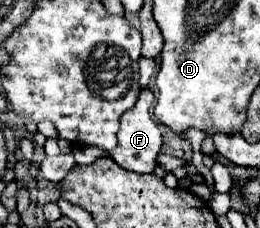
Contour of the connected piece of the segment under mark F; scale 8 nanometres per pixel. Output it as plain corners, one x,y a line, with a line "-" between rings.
144,88
140,92
140,98
138,102
134,104
134,108
130,108
130,112
124,112
122,114
122,120
120,120
120,130
118,130
118,146
110,152
112,160
130,170
130,172
154,172
156,168
156,156
160,154
160,148
162,148
162,134
160,134
160,128
158,128
158,122
152,118
150,114
150,108
152,108
152,90

